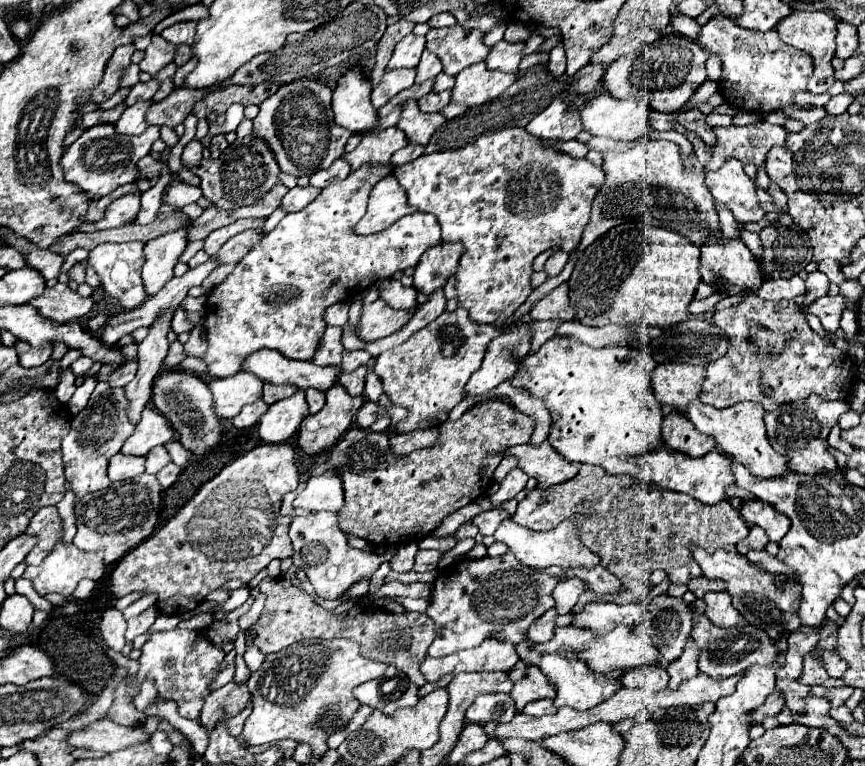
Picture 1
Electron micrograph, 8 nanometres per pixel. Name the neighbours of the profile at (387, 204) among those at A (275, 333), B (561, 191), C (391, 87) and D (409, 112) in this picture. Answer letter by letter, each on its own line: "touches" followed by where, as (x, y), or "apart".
A: touches (364, 212)
B: touches (404, 190)
C: apart
D: apart

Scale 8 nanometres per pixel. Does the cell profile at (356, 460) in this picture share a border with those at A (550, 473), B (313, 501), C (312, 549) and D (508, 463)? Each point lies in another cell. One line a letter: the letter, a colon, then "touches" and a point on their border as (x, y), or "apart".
A: touches (514, 445)
B: touches (341, 483)
C: touches (339, 526)
D: touches (497, 466)

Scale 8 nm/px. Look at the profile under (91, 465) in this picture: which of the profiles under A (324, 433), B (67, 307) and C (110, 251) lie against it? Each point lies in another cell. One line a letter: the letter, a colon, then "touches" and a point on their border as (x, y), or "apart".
A: apart
B: apart
C: apart

